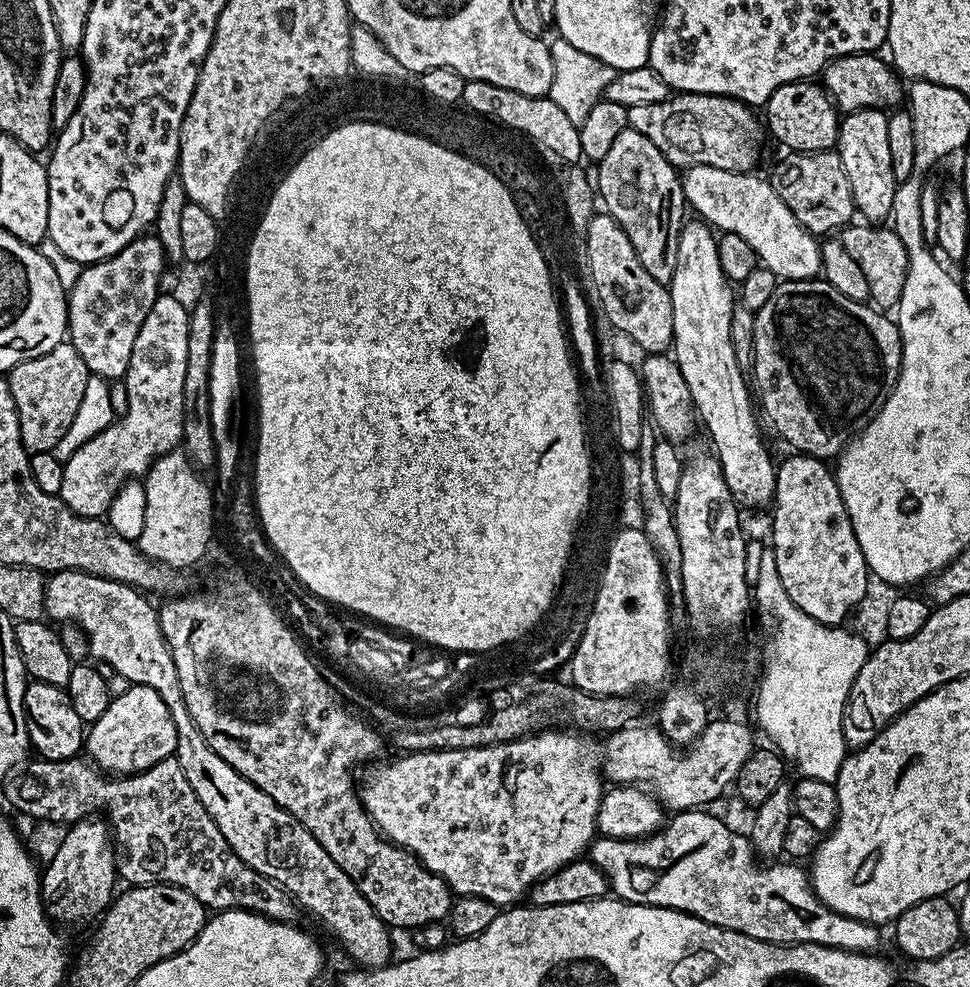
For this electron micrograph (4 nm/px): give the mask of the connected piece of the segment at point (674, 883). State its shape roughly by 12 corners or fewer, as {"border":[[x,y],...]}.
{"border":[[680,810],[590,861],[629,904],[771,944],[875,953],[799,863]]}

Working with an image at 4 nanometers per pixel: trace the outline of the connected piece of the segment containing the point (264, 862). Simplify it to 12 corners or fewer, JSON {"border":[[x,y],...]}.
{"border":[[53,572],[45,613],[93,661],[154,689],[174,759],[222,838],[361,969],[388,925],[270,794],[222,762],[182,698],[145,593]]}

